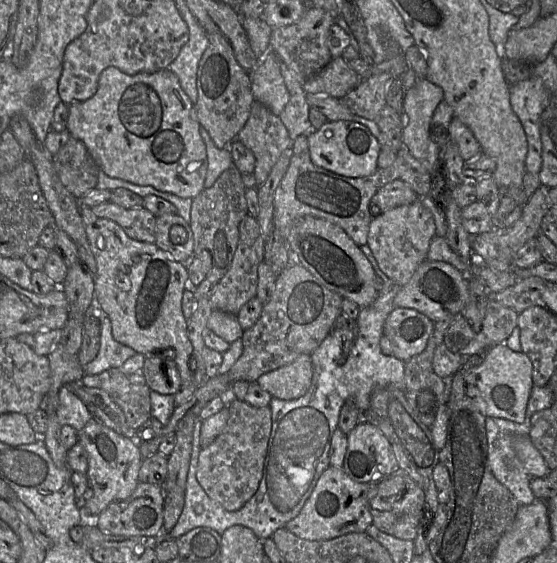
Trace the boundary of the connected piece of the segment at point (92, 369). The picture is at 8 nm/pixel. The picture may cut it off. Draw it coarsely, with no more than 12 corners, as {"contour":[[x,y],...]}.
{"contour":[[99,317],[100,347],[84,368],[99,375],[120,368],[137,354],[114,340],[111,322]]}

